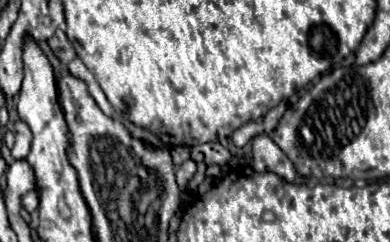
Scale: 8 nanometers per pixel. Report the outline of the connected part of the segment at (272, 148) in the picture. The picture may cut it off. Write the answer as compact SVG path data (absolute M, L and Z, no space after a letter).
M266 133L252 139L252 167L260 171L272 169L274 173L280 173L280 177L284 177L286 181L296 179L296 169L292 161Z

